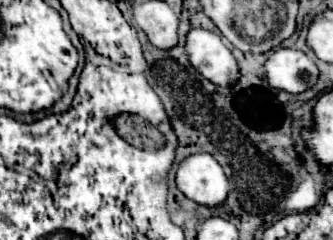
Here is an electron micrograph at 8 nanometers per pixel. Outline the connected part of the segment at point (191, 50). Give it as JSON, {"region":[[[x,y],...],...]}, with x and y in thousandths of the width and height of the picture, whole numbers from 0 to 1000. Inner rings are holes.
{"region":[[[583,117],[559,167],[559,217],[571,267],[631,342],[685,367],[721,333],[721,283],[691,200],[679,200],[643,133]]]}

